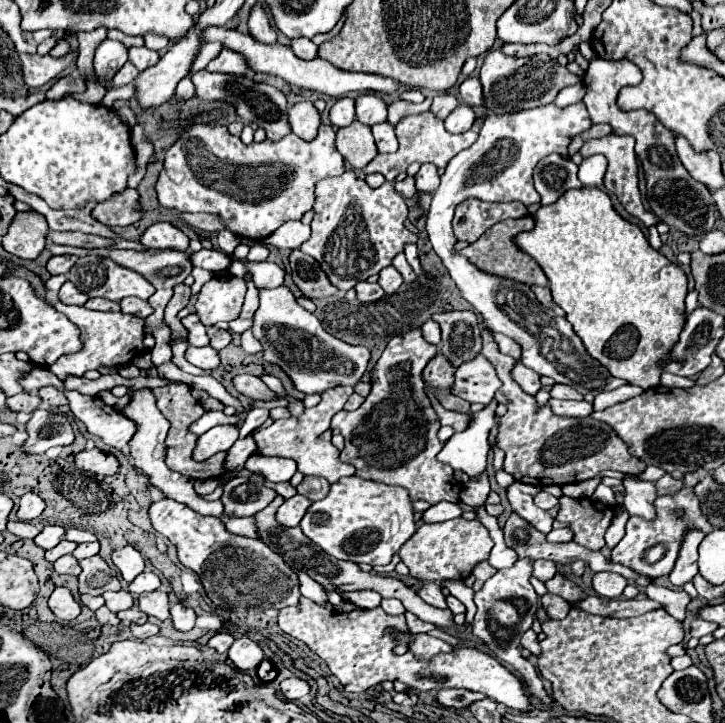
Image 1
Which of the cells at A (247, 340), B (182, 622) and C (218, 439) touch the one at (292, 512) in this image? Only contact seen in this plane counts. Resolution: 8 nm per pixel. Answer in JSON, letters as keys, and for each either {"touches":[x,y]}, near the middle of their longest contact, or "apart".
{"A":"apart","B":"apart","C":"apart"}

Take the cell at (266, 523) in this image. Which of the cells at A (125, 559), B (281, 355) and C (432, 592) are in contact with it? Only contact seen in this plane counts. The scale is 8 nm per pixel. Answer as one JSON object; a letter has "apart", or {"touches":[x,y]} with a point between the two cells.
{"A":"apart","B":"apart","C":{"touches":[426,601]}}

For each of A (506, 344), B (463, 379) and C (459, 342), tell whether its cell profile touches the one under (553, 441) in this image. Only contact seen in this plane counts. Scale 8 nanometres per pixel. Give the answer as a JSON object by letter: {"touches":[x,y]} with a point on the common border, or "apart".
{"A":{"touches":[501,351]},"B":{"touches":[495,371]},"C":{"touches":[481,339]}}

